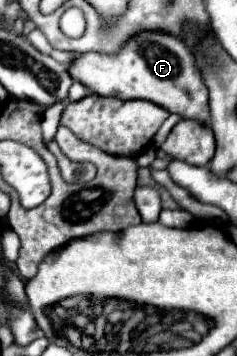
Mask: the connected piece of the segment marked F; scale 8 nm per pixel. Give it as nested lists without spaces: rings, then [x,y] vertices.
[[[141,32],[133,36],[117,54],[77,54],[77,58],[69,64],[69,74],[73,80],[85,84],[99,96],[115,96],[121,100],[149,100],[171,114],[179,114],[185,120],[197,120],[201,124],[209,124],[209,90],[197,72],[195,58],[191,50],[177,38],[165,36],[159,32]]]

